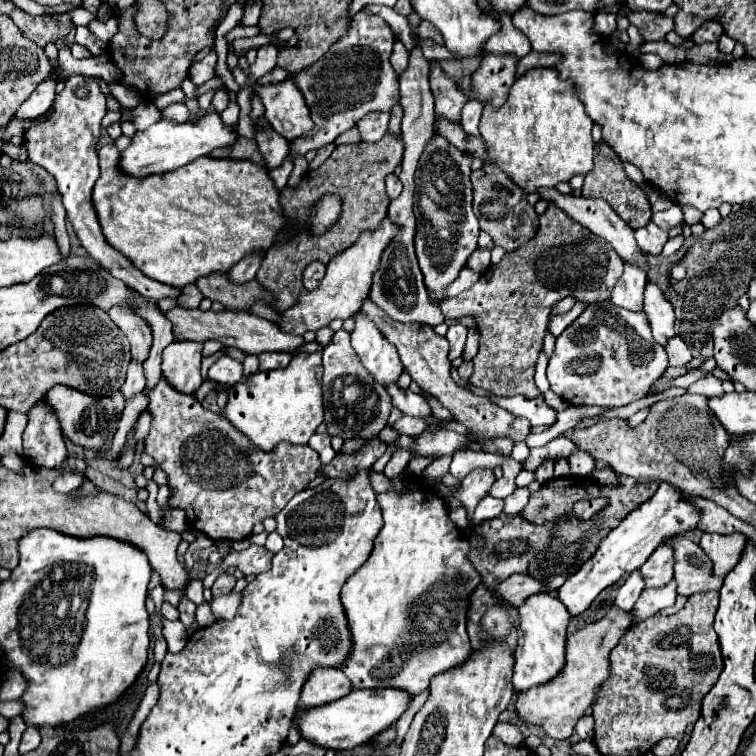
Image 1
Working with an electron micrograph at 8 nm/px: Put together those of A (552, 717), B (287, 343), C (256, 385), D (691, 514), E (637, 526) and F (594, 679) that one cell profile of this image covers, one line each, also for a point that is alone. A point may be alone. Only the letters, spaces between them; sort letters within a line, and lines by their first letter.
A F
B
C
D E

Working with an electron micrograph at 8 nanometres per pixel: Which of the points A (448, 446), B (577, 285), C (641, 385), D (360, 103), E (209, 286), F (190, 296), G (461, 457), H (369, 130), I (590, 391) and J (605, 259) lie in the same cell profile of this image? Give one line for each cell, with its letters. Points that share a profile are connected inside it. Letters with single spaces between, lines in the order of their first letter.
A
B J
C I
D
E
F
G
H

